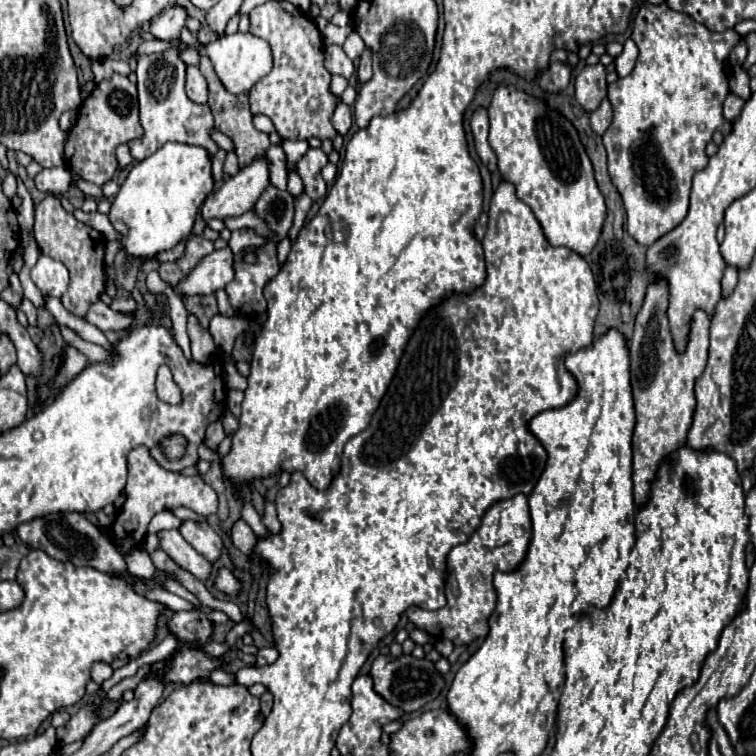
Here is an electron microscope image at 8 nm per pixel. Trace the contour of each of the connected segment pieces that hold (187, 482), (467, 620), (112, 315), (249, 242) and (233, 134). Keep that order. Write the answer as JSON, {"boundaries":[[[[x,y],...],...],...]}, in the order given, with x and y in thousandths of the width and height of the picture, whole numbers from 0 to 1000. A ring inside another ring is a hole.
{"boundaries":[[[[183,591],[169,602],[169,639],[167,639],[167,665],[159,673],[156,684],[151,687],[148,694],[148,708],[151,708],[151,718],[156,724],[161,724],[164,729],[188,721],[190,708],[193,708],[193,697],[198,692],[198,687],[220,673],[230,673],[230,671],[249,671],[254,676],[259,676],[262,681],[278,681],[286,679],[288,671],[288,660],[280,644],[275,644],[267,634],[262,631],[241,631],[238,626],[228,626],[228,623],[217,623],[201,604],[196,591]]],[[[683,655],[669,663],[653,665],[638,684],[638,694],[624,710],[603,721],[593,731],[590,753],[590,800],[579,808],[558,808],[556,803],[540,803],[537,813],[550,832],[563,835],[574,845],[593,845],[601,853],[622,853],[632,843],[646,840],[646,819],[656,803],[656,782],[651,763],[656,755],[675,758],[693,742],[698,718],[704,710],[704,692],[698,663],[693,655]]],[[[127,398],[116,411],[114,411],[114,425],[127,430],[135,438],[167,438],[169,433],[175,433],[175,422],[169,422],[169,417],[153,417],[153,411],[148,411],[140,401]]],[[[317,303],[317,306],[307,306],[307,313],[302,319],[302,327],[307,329],[307,335],[317,335],[328,327],[341,327],[352,321],[352,316],[341,313],[336,306],[328,306],[328,303]]],[[[267,75],[265,78],[265,91],[267,91],[267,99],[272,102],[275,107],[275,118],[278,118],[278,128],[275,128],[275,142],[280,144],[280,155],[283,155],[283,168],[291,171],[296,179],[302,179],[307,187],[310,187],[310,200],[317,210],[317,221],[323,221],[323,216],[331,216],[339,205],[349,205],[352,197],[357,194],[357,187],[354,187],[354,179],[336,171],[333,165],[333,149],[331,149],[331,139],[328,139],[328,126],[325,123],[317,123],[317,126],[307,126],[296,118],[294,107],[288,104],[280,83],[275,75]]]]}

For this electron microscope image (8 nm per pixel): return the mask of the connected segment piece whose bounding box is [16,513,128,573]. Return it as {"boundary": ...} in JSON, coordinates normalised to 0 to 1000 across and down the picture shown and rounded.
{"boundary":[[[69,679],[61,684],[42,687],[21,697],[24,710],[40,721],[42,726],[56,726],[71,739],[95,742],[106,750],[127,750],[143,758],[169,758],[161,734],[151,726],[151,721],[132,705],[127,694],[122,694],[108,679]]]}

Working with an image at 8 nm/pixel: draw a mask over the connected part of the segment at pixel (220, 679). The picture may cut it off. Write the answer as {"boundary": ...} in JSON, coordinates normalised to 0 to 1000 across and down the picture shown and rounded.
{"boundary":[[[291,885],[291,888],[280,890],[278,901],[286,903],[286,906],[310,906],[312,903],[312,893],[310,890],[299,890],[296,885]]]}

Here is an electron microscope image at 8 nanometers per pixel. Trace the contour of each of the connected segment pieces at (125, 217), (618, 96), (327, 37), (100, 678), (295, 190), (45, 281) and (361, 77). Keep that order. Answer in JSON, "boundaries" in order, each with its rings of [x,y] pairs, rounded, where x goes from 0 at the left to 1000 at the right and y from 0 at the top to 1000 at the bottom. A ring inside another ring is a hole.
{"boundaries":[[[[220,189],[212,200],[175,221],[143,282],[146,295],[161,311],[159,321],[172,343],[198,345],[254,308],[270,261],[283,250],[278,221],[278,205],[267,194],[243,189]]],[[[852,4],[839,22],[836,52],[844,60],[847,73],[831,102],[804,112],[802,131],[810,139],[812,155],[796,184],[804,202],[807,237],[823,258],[828,274],[831,311],[857,327],[905,292],[910,282],[915,234],[937,218],[934,192],[942,187],[944,173],[955,173],[958,179],[968,173],[968,163],[955,152],[955,136],[966,123],[958,78],[963,78],[968,62],[979,54],[979,46],[971,38],[944,44],[929,30],[921,30],[913,20],[886,15],[881,4]]],[[[434,30],[434,36],[426,41],[426,49],[429,49],[429,60],[452,60],[458,54],[458,49],[463,46],[466,36],[447,36],[447,33],[439,33]]],[[[127,877],[119,885],[119,893],[122,893],[122,901],[127,901],[130,906],[135,906],[140,898],[148,896],[148,882],[143,877]]],[[[392,224],[384,229],[381,234],[381,250],[378,250],[386,261],[394,261],[402,255],[402,247],[399,247],[399,237],[392,231]]],[[[56,335],[40,358],[40,369],[61,393],[82,393],[90,382],[90,356],[79,345]]],[[[481,65],[474,86],[474,110],[484,110],[489,102],[492,102],[492,75],[489,75],[489,67]]]]}

